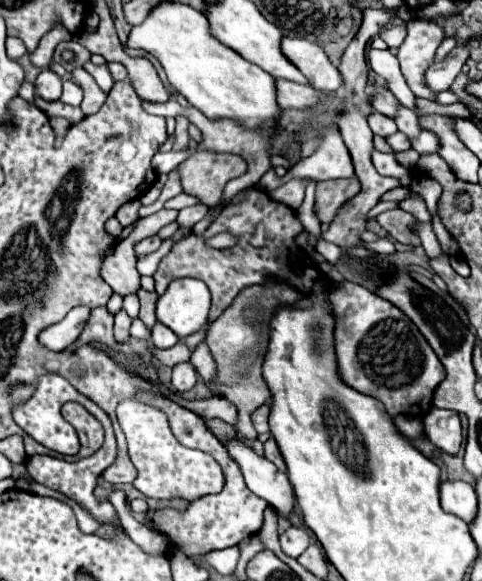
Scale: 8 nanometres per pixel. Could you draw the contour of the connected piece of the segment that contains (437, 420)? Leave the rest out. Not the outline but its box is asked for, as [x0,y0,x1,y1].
[424,407,462,455]

